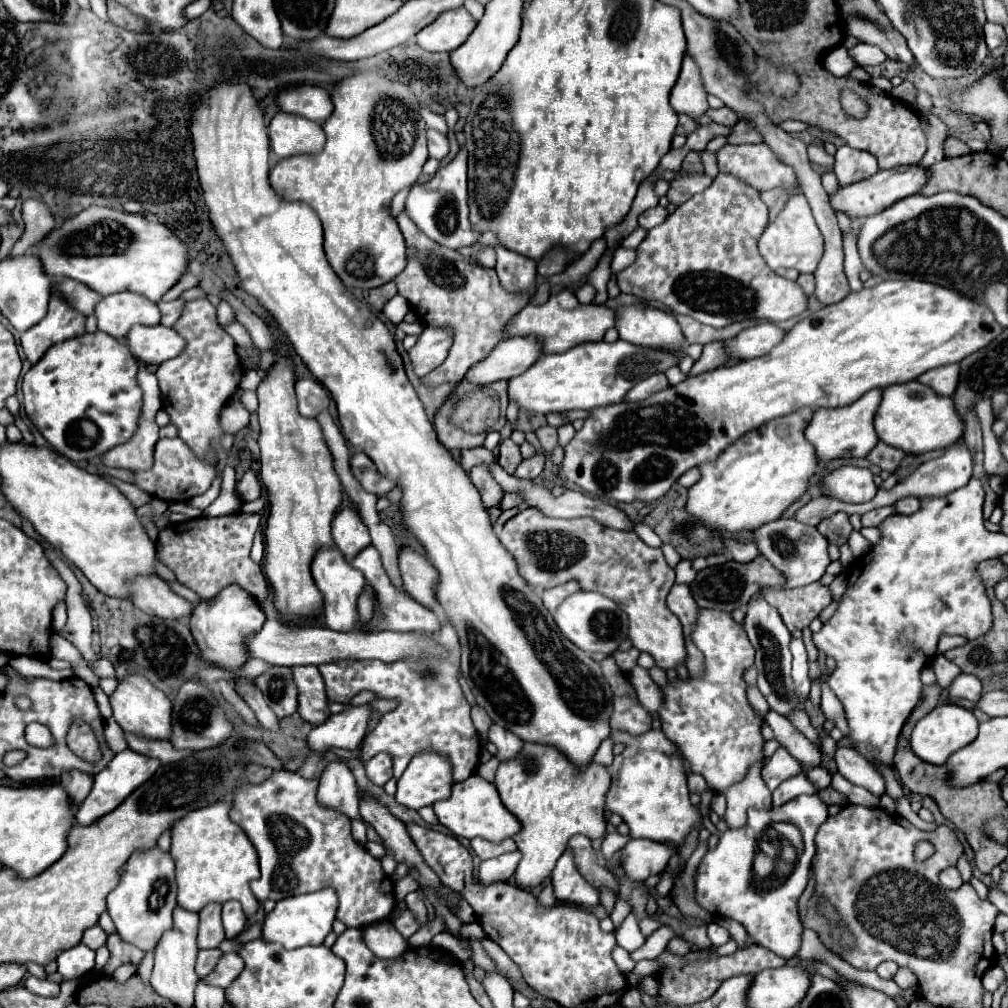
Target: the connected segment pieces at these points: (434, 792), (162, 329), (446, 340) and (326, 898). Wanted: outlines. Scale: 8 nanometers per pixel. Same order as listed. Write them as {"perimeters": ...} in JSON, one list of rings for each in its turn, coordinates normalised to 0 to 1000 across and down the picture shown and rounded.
{"perimeters":[[[[413,748],[395,774],[391,792],[407,804],[417,804],[446,792],[448,778],[446,758],[440,752],[435,752],[433,748]]],[[[161,321],[155,323],[131,323],[125,331],[125,343],[143,361],[161,361],[163,357],[175,355],[183,347],[185,337],[175,331],[173,325]]],[[[429,323],[421,325],[413,343],[405,347],[411,371],[419,375],[427,367],[435,365],[442,357],[444,347],[446,347],[446,327],[431,327]]],[[[327,879],[315,885],[288,889],[284,893],[278,893],[274,901],[268,907],[264,907],[260,919],[260,931],[264,931],[264,935],[276,935],[288,942],[298,938],[315,938],[329,925],[333,903],[335,903],[335,889],[333,883]]]]}

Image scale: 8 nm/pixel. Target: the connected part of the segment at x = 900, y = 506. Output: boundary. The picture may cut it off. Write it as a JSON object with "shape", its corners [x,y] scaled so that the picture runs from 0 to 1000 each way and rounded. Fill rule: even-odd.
{"shape":[[[901,492],[901,494],[895,494],[893,498],[889,498],[887,504],[889,504],[889,508],[893,508],[893,510],[907,510],[907,508],[913,506],[913,496]]]}

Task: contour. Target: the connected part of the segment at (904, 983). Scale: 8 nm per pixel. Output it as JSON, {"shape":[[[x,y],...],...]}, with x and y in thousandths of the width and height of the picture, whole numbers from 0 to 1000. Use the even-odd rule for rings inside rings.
{"shape":[[[893,960],[885,972],[887,972],[893,980],[905,980],[905,978],[911,978],[911,970],[909,970],[907,964],[901,962],[901,960]]]}

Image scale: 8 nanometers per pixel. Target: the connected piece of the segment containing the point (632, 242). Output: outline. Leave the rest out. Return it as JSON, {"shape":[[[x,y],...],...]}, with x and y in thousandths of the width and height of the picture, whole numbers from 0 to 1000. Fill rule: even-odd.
{"shape":[[[631,226],[623,236],[619,236],[619,240],[617,240],[617,244],[619,246],[631,246],[639,236],[641,236],[641,232],[643,232],[643,228],[639,228],[639,226]]]}

